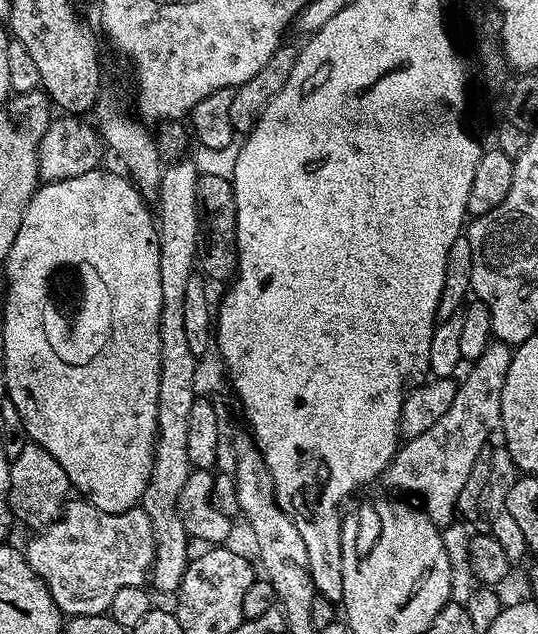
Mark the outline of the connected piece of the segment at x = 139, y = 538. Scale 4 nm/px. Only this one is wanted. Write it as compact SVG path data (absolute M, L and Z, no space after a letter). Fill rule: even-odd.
M82 497L68 502L63 508L63 518L53 525L42 528L25 546L27 564L49 589L53 601L64 616L102 615L108 610L113 596L129 585L144 586L151 573L151 562L155 560L155 534L149 517L142 506L136 505L121 513L99 511Z

